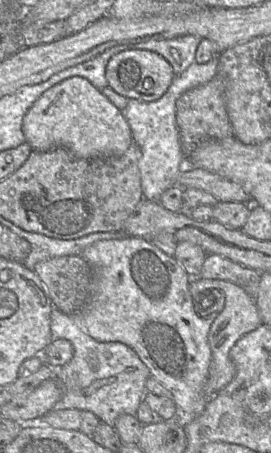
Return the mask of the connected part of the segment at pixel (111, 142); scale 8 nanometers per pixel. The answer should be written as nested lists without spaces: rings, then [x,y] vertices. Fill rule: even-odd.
[[[80,76],[67,78],[42,93],[24,115],[22,131],[32,150],[65,148],[85,159],[118,158],[133,143],[131,129],[122,111]]]

